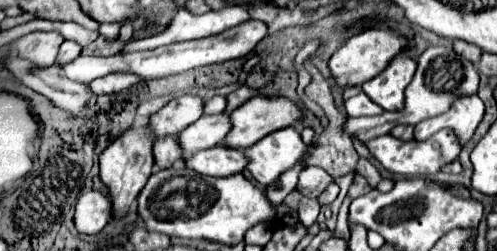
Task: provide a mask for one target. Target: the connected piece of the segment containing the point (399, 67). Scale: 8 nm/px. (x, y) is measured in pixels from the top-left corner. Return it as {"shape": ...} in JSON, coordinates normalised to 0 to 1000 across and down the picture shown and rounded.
{"shape":[[[793,223],[789,247],[757,311],[740,319],[728,359],[773,438],[809,438],[813,359],[829,327],[837,287],[837,247],[817,223]]]}

